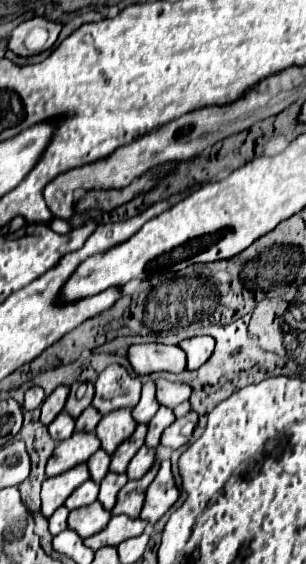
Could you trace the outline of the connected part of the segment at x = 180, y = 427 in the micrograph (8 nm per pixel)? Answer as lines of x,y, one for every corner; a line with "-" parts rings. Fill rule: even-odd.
190,411
186,417
176,419
164,433
162,433
162,445
170,447
170,449
178,449
182,445
186,445
192,439
194,427
198,423
198,413

